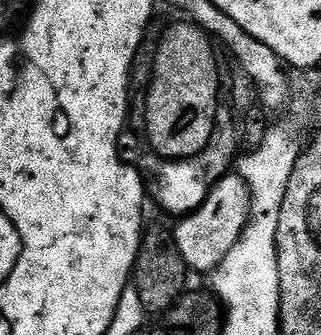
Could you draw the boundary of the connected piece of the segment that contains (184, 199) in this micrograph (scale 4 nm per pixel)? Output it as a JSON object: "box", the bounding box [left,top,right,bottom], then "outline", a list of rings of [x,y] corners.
{"box":[137,120,241,215],"outline":[[[216,120],[213,135],[209,135],[209,143],[197,155],[186,157],[180,161],[171,161],[167,157],[158,157],[156,153],[147,151],[137,161],[139,174],[143,176],[143,188],[146,196],[151,197],[167,213],[186,215],[199,209],[210,195],[211,188],[223,177],[232,172],[241,146],[236,122]]]}

